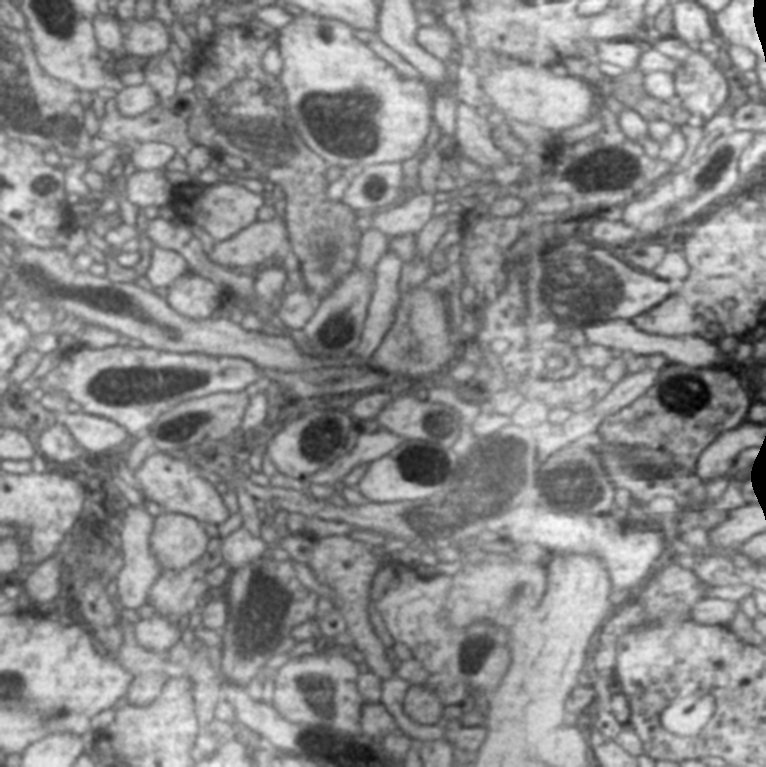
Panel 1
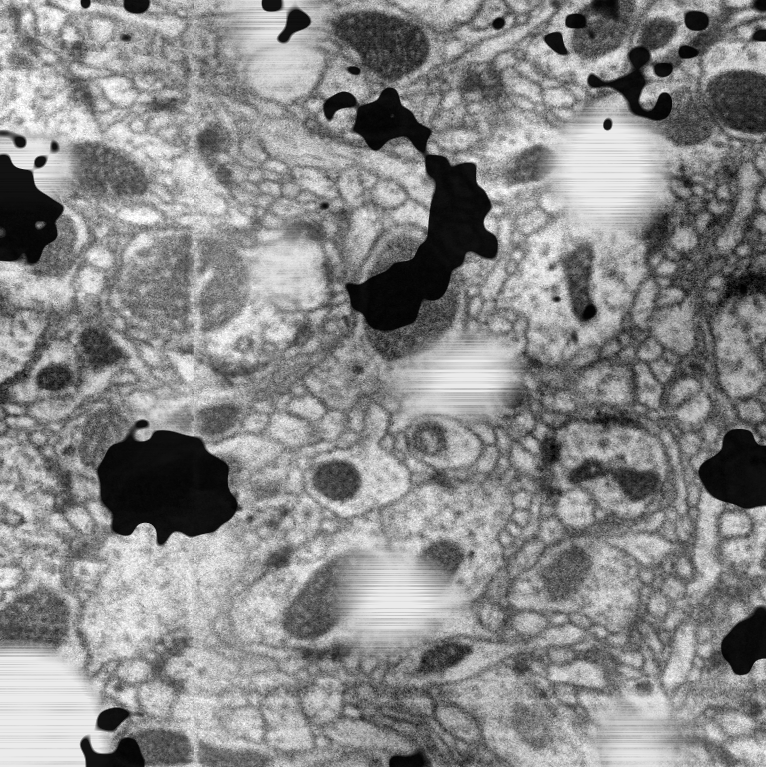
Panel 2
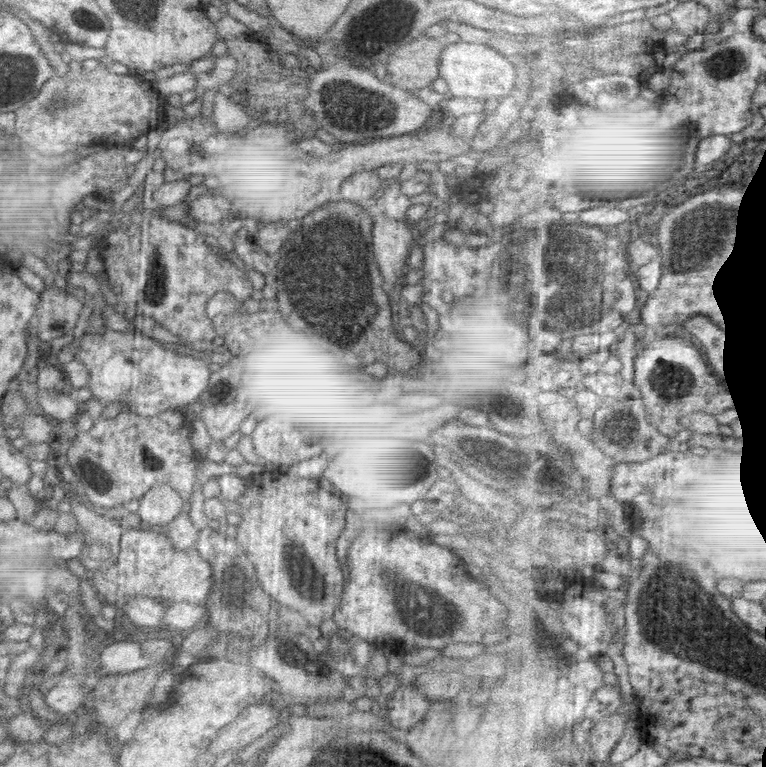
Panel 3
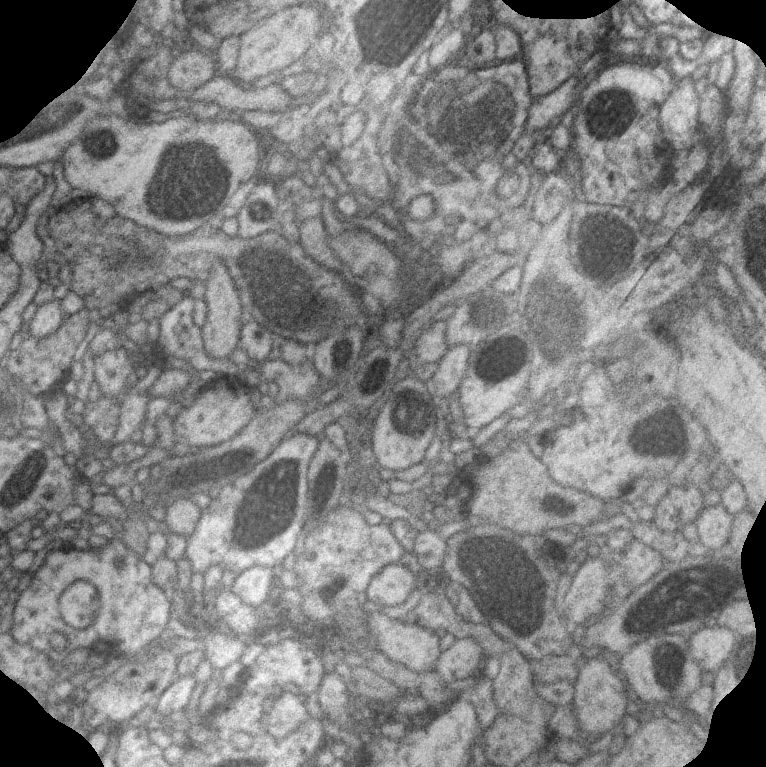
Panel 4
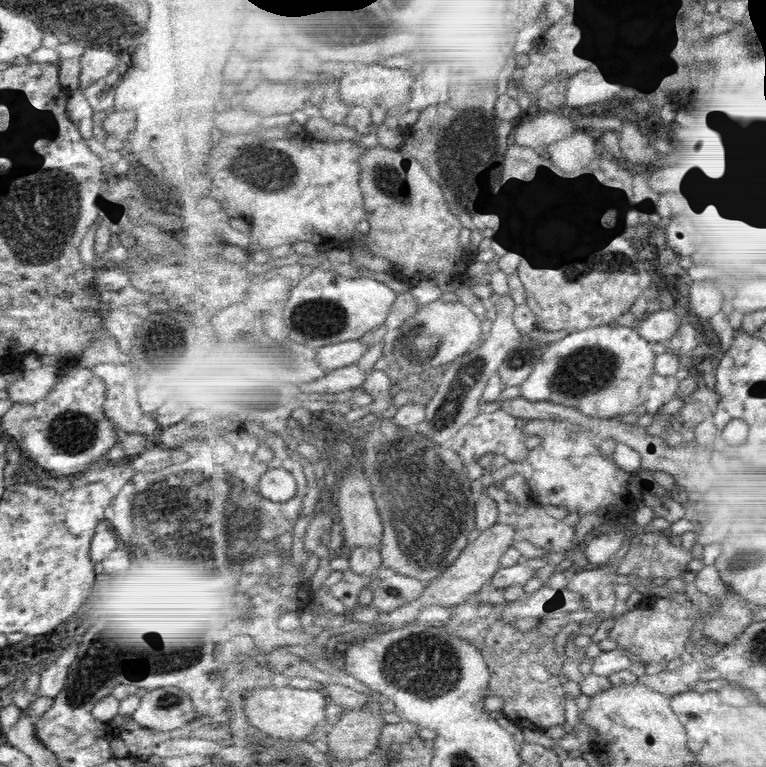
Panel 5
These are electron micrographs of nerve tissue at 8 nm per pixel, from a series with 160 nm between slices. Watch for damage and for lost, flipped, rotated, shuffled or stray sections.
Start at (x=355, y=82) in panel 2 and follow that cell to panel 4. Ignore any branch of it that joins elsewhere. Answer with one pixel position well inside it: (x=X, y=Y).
(x=191, y=69)

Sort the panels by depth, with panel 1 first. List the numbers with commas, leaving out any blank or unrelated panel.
1, 4, 5, 3, 2

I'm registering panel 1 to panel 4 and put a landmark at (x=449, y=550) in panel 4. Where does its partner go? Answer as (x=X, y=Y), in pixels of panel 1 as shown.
(x=238, y=554)

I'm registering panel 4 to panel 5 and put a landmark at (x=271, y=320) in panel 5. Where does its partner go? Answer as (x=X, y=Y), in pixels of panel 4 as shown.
(x=533, y=332)

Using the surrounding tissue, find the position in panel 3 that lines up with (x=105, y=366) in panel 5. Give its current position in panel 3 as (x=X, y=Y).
(x=631, y=446)

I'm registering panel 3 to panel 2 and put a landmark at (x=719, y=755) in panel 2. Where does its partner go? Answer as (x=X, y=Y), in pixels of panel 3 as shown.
(x=0, y=734)

